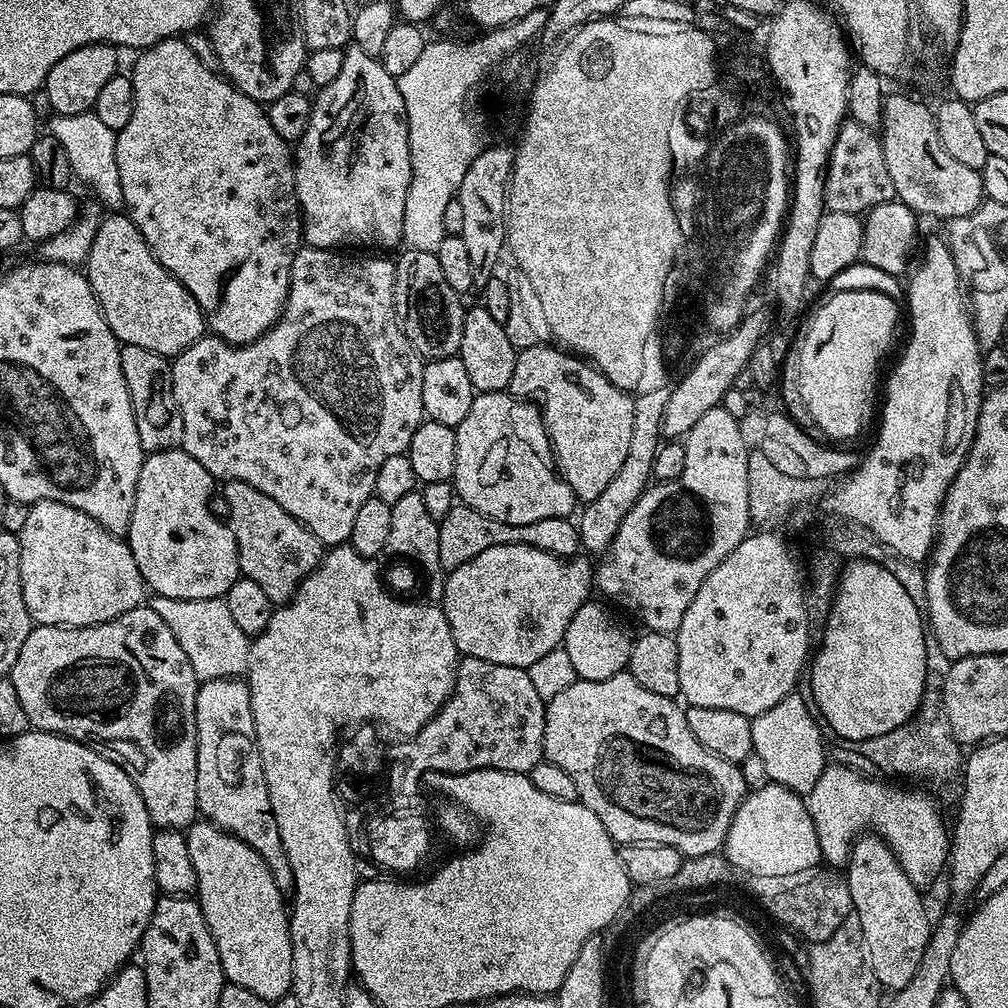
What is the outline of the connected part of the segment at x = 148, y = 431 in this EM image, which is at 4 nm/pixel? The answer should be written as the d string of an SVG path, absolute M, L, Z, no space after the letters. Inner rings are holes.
M123 345L120 350L122 358L122 374L126 378L126 386L130 394L130 402L134 410L134 422L138 426L138 442L142 442L145 453L169 452L171 448L180 448L184 442L182 434L182 414L178 410L178 402L172 389L172 366L169 357L154 354L154 350L146 350L142 346Z

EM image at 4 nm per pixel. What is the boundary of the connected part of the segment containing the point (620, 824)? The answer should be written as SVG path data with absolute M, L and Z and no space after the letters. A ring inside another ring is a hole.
M627 670L614 674L605 680L577 679L562 694L554 694L552 700L547 701L544 713L546 714L546 734L544 735L544 759L554 762L554 766L562 766L566 774L574 781L576 795L579 803L584 804L594 814L598 814L598 822L615 840L617 845L622 844L665 844L678 849L684 857L701 856L702 854L716 854L723 849L724 839L732 825L734 814L738 806L744 800L746 787L744 788L744 776L737 765L718 758L718 754L710 754L694 734L690 734L690 726L686 726L684 708L671 696L662 694L650 694L646 686L638 686L638 682Z

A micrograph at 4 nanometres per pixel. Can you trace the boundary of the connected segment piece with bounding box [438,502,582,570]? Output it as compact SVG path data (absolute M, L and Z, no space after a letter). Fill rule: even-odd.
M460 502L438 523L438 558L445 570L462 566L470 562L470 558L478 558L478 554L482 554L482 550L490 550L490 546L529 544L538 550L546 550L550 554L565 558L575 557L582 548L577 525L568 518L542 518L538 522L514 526L498 522L494 518L486 518L486 514L478 514L478 510Z

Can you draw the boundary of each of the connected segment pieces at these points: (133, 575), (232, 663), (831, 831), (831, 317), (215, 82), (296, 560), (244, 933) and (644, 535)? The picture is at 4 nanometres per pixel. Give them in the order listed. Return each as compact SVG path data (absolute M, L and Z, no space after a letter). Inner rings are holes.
M43 500L29 507L26 526L18 535L22 594L37 625L89 628L141 605L146 586L134 554L121 537L110 534L90 514Z
M153 595L151 599L150 607L154 614L158 614L158 618L170 626L170 634L178 638L178 646L182 646L186 658L190 658L190 666L194 666L197 681L240 678L247 673L250 637L238 630L238 622L234 622L230 606L226 606L223 598L179 600Z
M832 762L824 767L821 777L806 793L823 863L833 870L843 869L850 859L850 845L861 834L869 832L888 845L910 882L927 886L941 875L948 858L950 832L946 824L944 828L941 809L927 791L891 788L882 781L858 774L844 764Z
M832 292L825 304L812 312L803 325L800 357L794 361L798 394L808 407L810 418L825 432L829 441L844 442L864 428L872 412L872 399L877 399L876 375L880 359L892 344L896 319L900 312L897 301L880 292Z
M187 39L160 40L154 46L143 49L137 56L140 57L133 62L130 69L134 86L134 112L130 114L130 122L126 122L126 126L122 126L122 130L116 133L116 157L118 178L122 178L123 211L132 219L134 226L138 226L144 241L152 247L154 258L158 258L161 266L171 276L178 278L178 282L182 282L182 286L186 286L190 294L194 294L198 306L204 312L207 327L228 344L249 344L266 330L270 330L279 318L280 311L284 309L288 297L290 266L294 262L294 254L302 246L302 221L300 203L296 197L296 166L293 149L285 140L278 138L274 126L270 126L265 105L238 91L223 75L202 66L194 50L190 50ZM258 138L264 140L264 144L268 144L264 146L268 150L258 150L256 146Z
M229 480L223 488L224 504L228 507L226 520L236 539L243 579L258 582L274 606L287 604L305 576L311 574L324 559L325 545L314 533L306 530L302 522L286 514L274 498L266 498L266 494L254 490L254 486Z
M197 822L186 829L190 858L194 861L196 875L195 895L206 918L206 926L218 946L218 958L227 983L246 986L258 998L277 1000L292 991L292 943L288 929L289 909L286 898L274 884L266 862L246 842L231 833L217 828L213 823Z
M717 406L706 410L706 414L702 414L702 418L698 418L698 422L694 422L694 426L683 437L682 443L686 450L686 470L682 470L682 474L677 480L661 480L647 487L643 494L634 502L629 512L621 518L621 524L618 526L616 537L613 539L611 548L606 553L605 562L601 568L597 567L594 572L594 584L597 589L600 588L609 596L609 601L617 600L624 608L636 612L638 619L644 623L645 629L653 632L667 632L675 634L678 626L682 626L682 614L686 614L686 606L690 606L690 602L694 602L694 594L698 594L698 586L702 586L702 582L713 572L724 559L749 535L750 521L748 519L748 458L750 455L750 447L744 441L744 432L741 421L738 421L729 414L723 406Z

